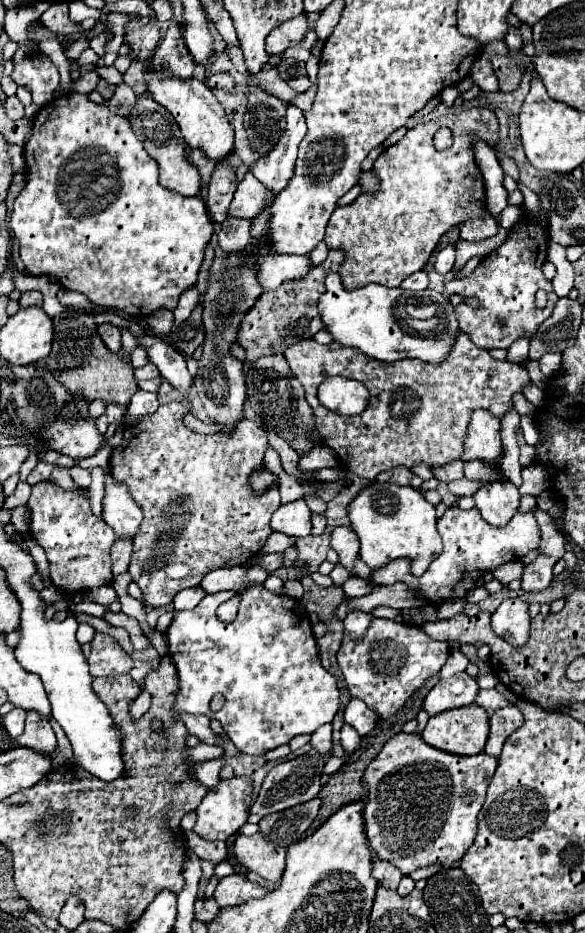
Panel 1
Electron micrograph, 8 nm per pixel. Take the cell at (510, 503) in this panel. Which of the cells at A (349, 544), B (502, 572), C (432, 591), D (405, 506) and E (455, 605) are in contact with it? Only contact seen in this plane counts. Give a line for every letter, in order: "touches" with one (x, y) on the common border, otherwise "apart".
A: apart
B: apart
C: touches (490, 523)
D: apart
E: apart

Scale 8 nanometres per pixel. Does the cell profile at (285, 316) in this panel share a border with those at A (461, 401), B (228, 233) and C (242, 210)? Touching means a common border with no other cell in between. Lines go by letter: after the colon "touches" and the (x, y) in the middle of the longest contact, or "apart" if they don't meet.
A: touches (297, 341)
B: apart
C: apart

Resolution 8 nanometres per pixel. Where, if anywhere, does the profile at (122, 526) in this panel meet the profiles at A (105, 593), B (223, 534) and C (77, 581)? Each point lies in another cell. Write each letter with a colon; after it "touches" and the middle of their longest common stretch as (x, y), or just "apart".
A: apart
B: touches (131, 497)
C: touches (109, 527)

